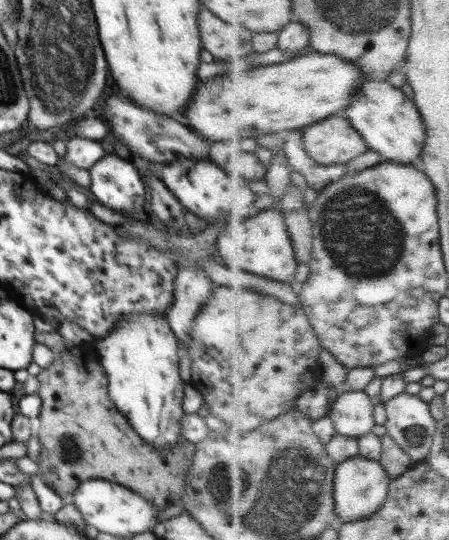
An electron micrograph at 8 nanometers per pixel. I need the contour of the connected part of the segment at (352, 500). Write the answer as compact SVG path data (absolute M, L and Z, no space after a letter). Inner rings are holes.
M356 455L338 465L336 487L339 523L353 523L376 515L389 499L392 478L382 461Z

